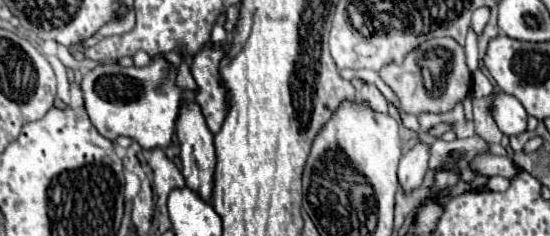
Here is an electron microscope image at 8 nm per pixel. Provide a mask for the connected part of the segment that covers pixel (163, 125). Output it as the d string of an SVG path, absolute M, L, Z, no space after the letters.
M158 56L152 58L146 68L98 64L82 76L80 86L86 112L104 138L116 140L118 136L128 136L142 148L166 148L172 142L174 120L178 118L178 106L184 98L184 92L174 84L174 78L176 74L172 74L172 66L164 56Z

